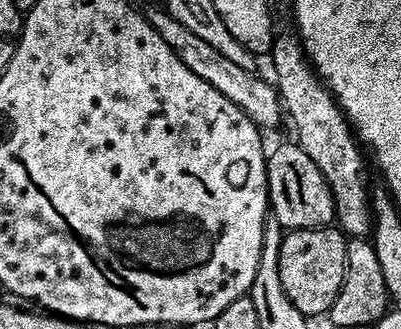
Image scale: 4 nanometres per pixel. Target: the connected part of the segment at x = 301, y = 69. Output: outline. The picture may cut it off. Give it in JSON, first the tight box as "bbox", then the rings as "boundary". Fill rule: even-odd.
{"bbox":[268,26,374,238],"boundary":[[[289,26],[290,28],[282,28],[273,33],[272,41],[270,43],[270,50],[268,53],[268,59],[274,63],[274,76],[273,79],[276,81],[276,87],[278,89],[278,99],[280,101],[281,107],[284,109],[285,115],[290,116],[290,120],[294,123],[294,136],[293,139],[297,142],[299,146],[304,150],[304,154],[308,154],[308,158],[312,158],[312,162],[316,162],[317,168],[320,170],[320,174],[324,174],[324,182],[328,182],[328,190],[332,194],[332,202],[334,203],[334,218],[337,227],[341,229],[347,237],[350,238],[366,238],[371,235],[372,229],[374,227],[374,209],[372,207],[372,192],[371,189],[366,189],[366,176],[362,173],[362,156],[364,160],[364,152],[360,147],[347,119],[342,114],[341,108],[339,108],[337,102],[331,96],[330,91],[326,89],[325,84],[322,83],[318,78],[318,73],[314,71],[309,60],[306,59],[306,49],[302,46],[302,37],[299,36],[297,27]]]}

